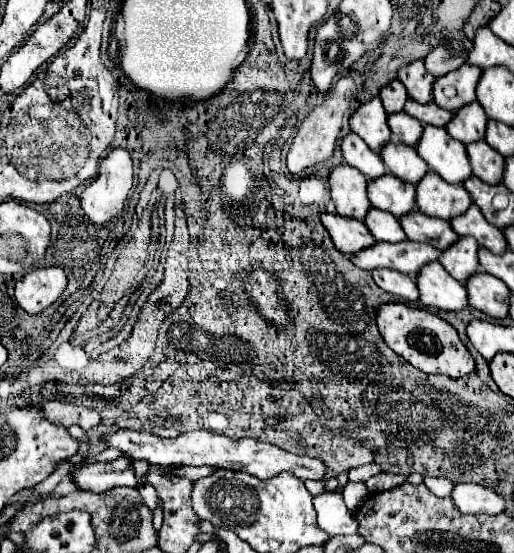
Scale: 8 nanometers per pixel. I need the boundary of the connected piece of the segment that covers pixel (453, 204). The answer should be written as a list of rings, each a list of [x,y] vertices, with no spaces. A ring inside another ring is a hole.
[[[427,172],[425,178],[417,184],[417,208],[419,212],[451,220],[469,210],[471,198],[461,184],[449,184],[435,172]]]

